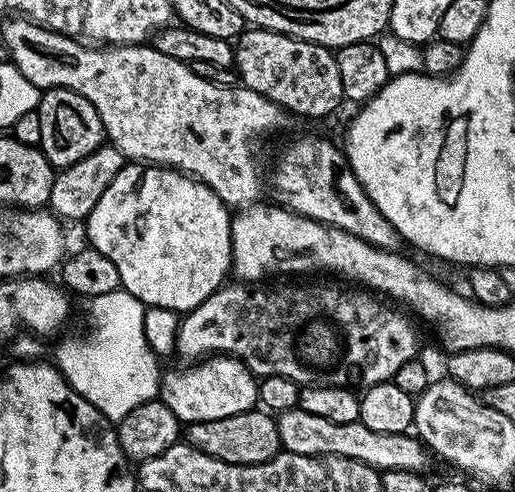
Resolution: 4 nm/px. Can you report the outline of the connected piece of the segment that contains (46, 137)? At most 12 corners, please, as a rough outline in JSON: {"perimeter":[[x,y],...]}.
{"perimeter":[[65,87],[40,98],[39,150],[54,169],[106,136],[97,107]]}

